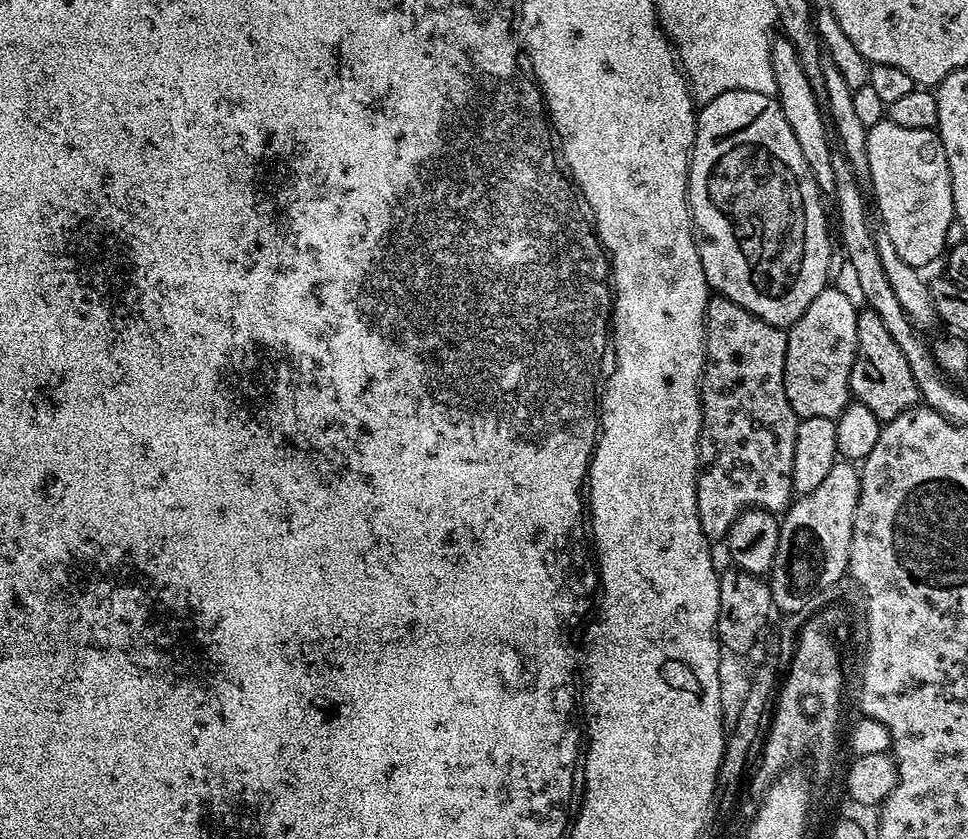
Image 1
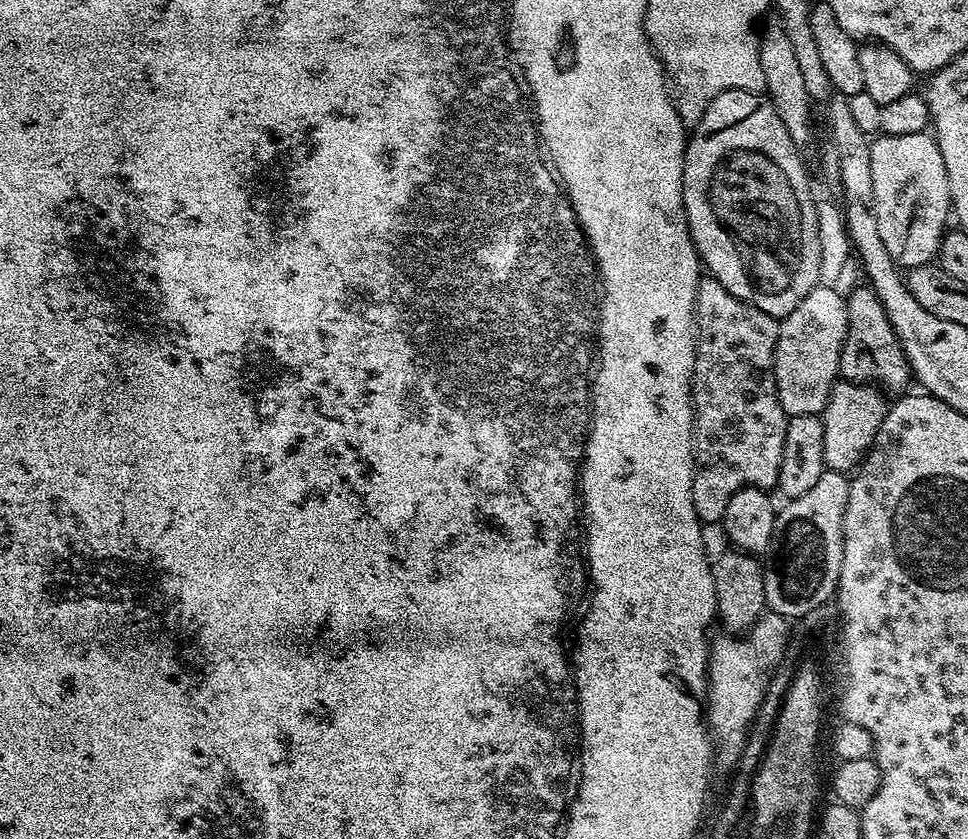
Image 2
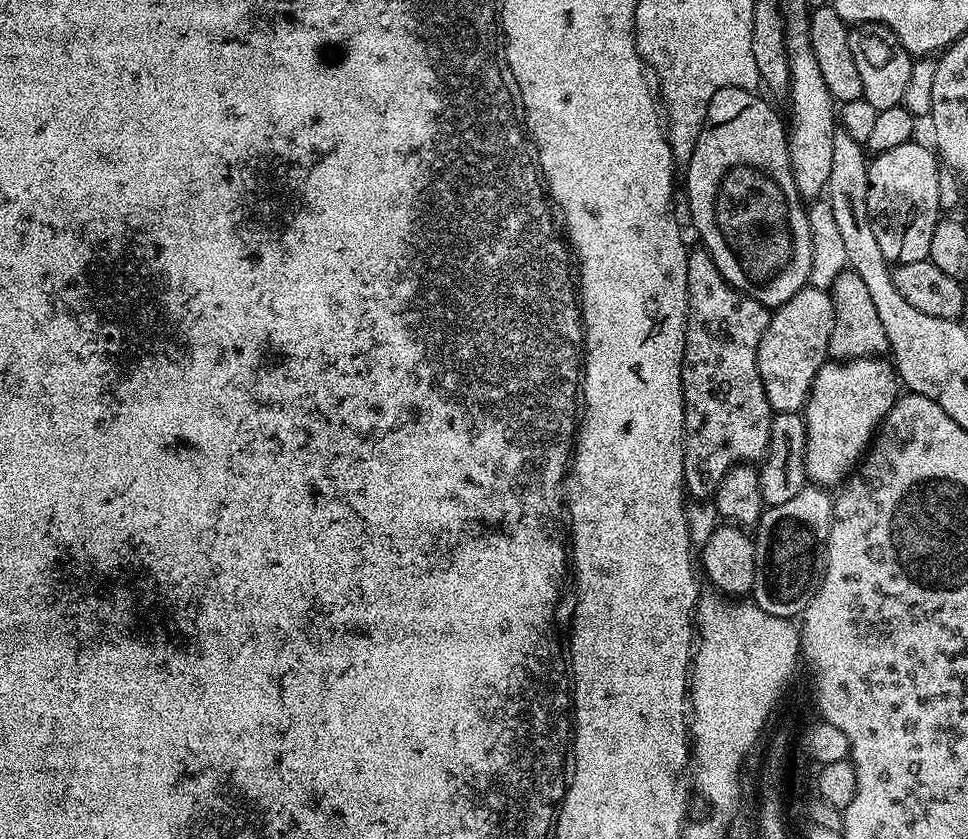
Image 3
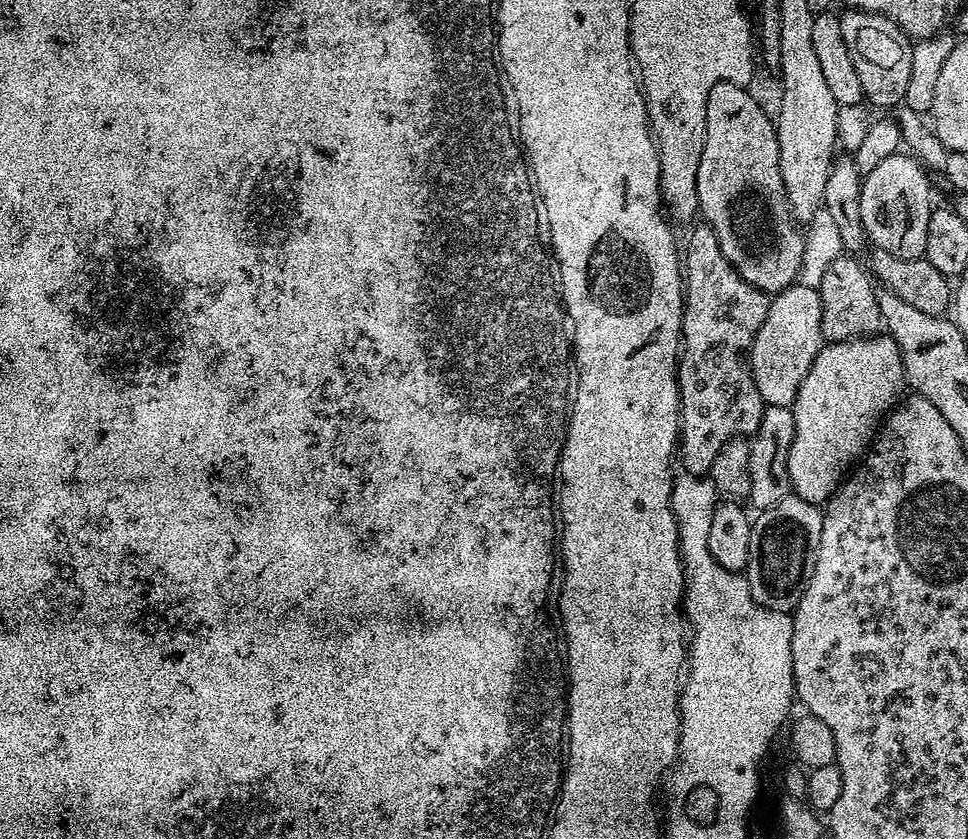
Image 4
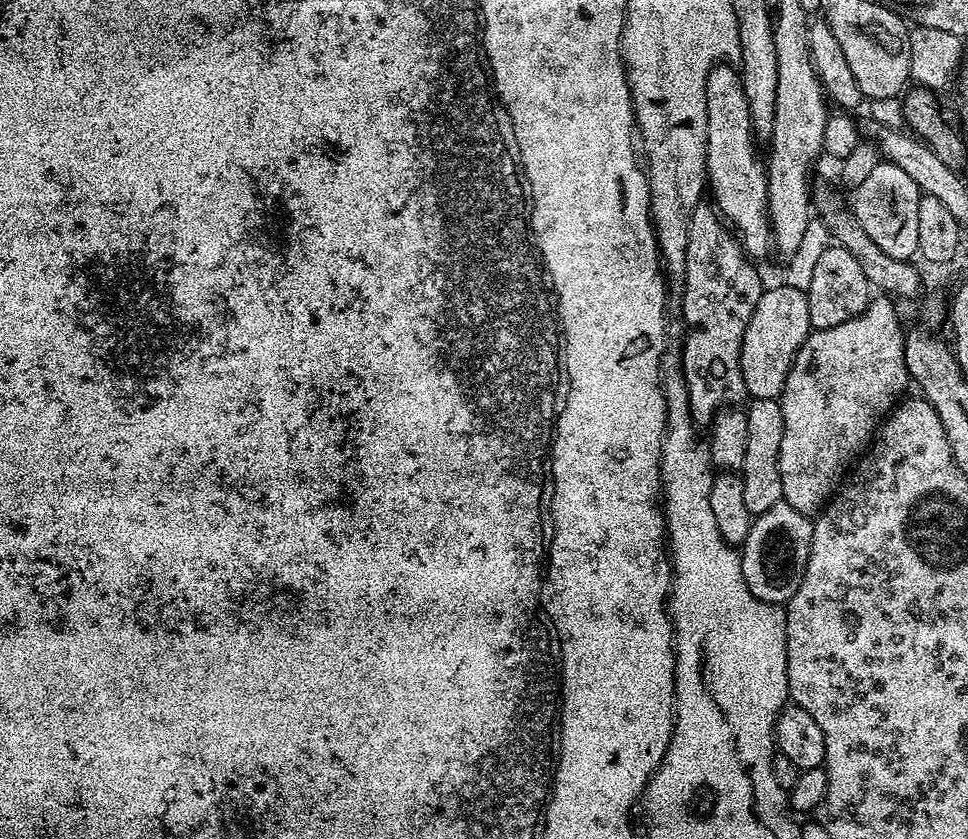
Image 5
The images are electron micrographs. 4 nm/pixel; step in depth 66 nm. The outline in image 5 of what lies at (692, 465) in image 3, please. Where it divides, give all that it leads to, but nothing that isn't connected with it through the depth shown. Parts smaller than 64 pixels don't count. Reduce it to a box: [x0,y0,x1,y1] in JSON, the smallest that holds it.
[682,202,766,426]

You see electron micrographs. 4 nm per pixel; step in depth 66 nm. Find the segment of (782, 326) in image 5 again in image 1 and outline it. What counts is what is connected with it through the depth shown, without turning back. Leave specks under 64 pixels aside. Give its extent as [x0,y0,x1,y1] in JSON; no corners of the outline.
[784,286,858,420]

